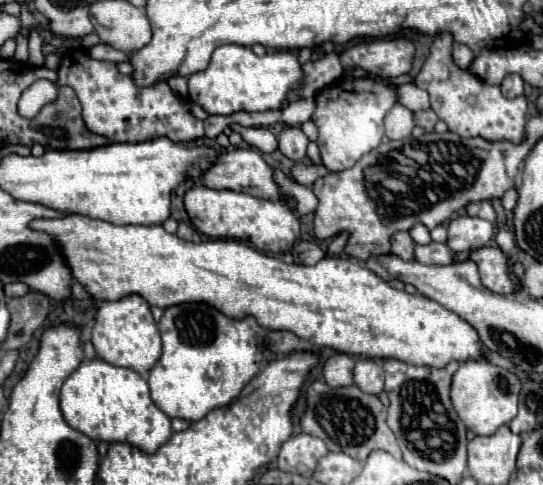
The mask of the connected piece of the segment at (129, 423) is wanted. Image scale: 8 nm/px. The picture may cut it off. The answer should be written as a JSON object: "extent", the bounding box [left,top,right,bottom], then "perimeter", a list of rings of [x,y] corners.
{"extent":[61,358,173,454],"perimeter":[[[101,358],[81,362],[79,368],[63,382],[61,412],[71,428],[87,434],[95,442],[129,442],[149,454],[173,436],[171,418],[155,406],[141,374],[113,366]]]}

